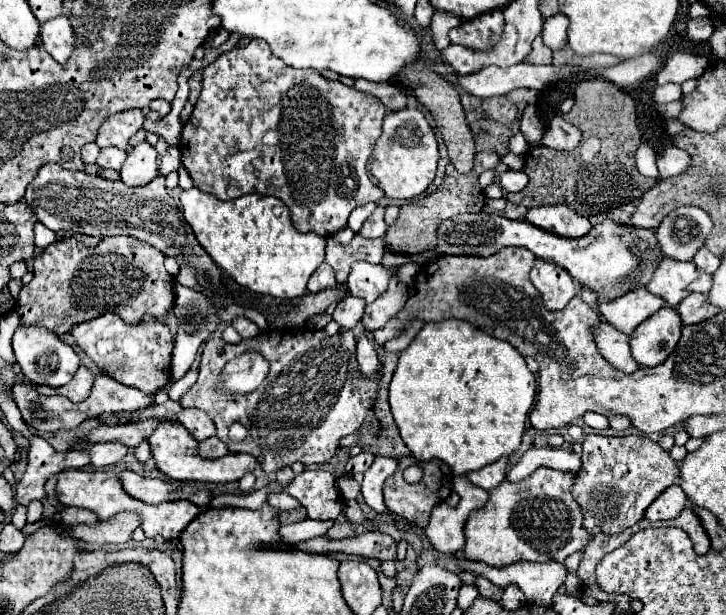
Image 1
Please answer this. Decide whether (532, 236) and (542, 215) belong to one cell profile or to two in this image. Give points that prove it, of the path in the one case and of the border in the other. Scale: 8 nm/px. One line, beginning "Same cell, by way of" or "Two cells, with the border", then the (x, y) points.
Two cells, with the border (524, 219), (529, 224), (541, 228), (541, 230), (546, 230), (555, 236), (566, 239), (581, 239), (585, 234), (589, 233), (592, 227)

